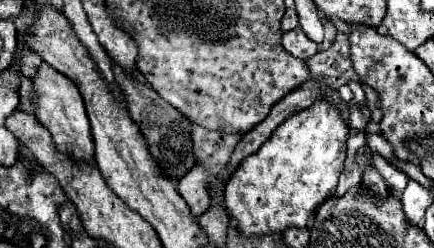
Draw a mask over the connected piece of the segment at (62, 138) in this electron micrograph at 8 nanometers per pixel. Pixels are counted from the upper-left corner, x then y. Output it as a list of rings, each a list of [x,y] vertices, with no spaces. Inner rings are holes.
[[[42,63],[32,77],[32,99],[34,99],[34,117],[40,121],[42,127],[50,131],[56,141],[56,147],[76,159],[92,161],[94,159],[94,141],[88,125],[88,115],[84,109],[82,95],[72,79],[62,75],[60,71],[52,69],[48,63]]]

